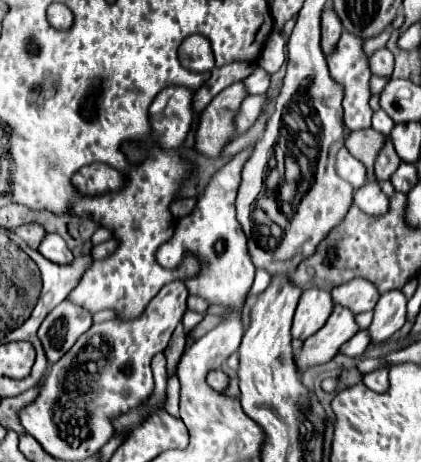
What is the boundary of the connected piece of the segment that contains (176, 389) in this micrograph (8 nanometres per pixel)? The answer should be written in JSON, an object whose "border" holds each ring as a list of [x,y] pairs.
{"border":[[[177,375],[168,379],[167,382],[167,399],[165,403],[166,411],[176,418],[179,416],[179,401],[180,401],[180,383]]]}

